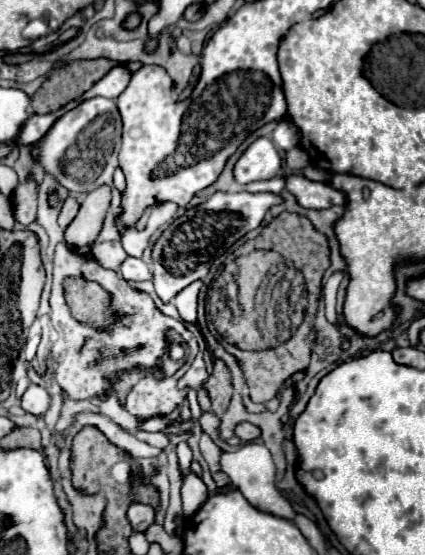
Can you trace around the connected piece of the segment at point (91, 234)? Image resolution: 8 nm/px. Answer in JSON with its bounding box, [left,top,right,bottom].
[65,186,111,246]

